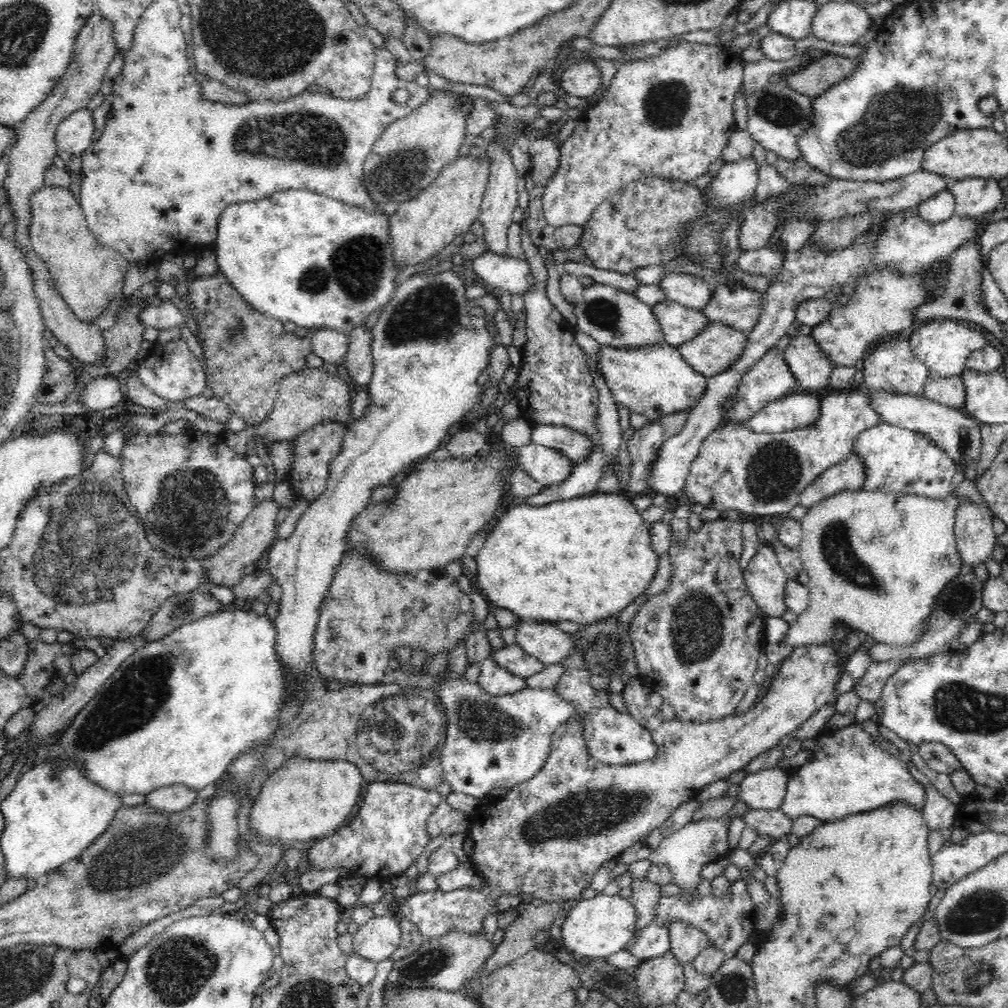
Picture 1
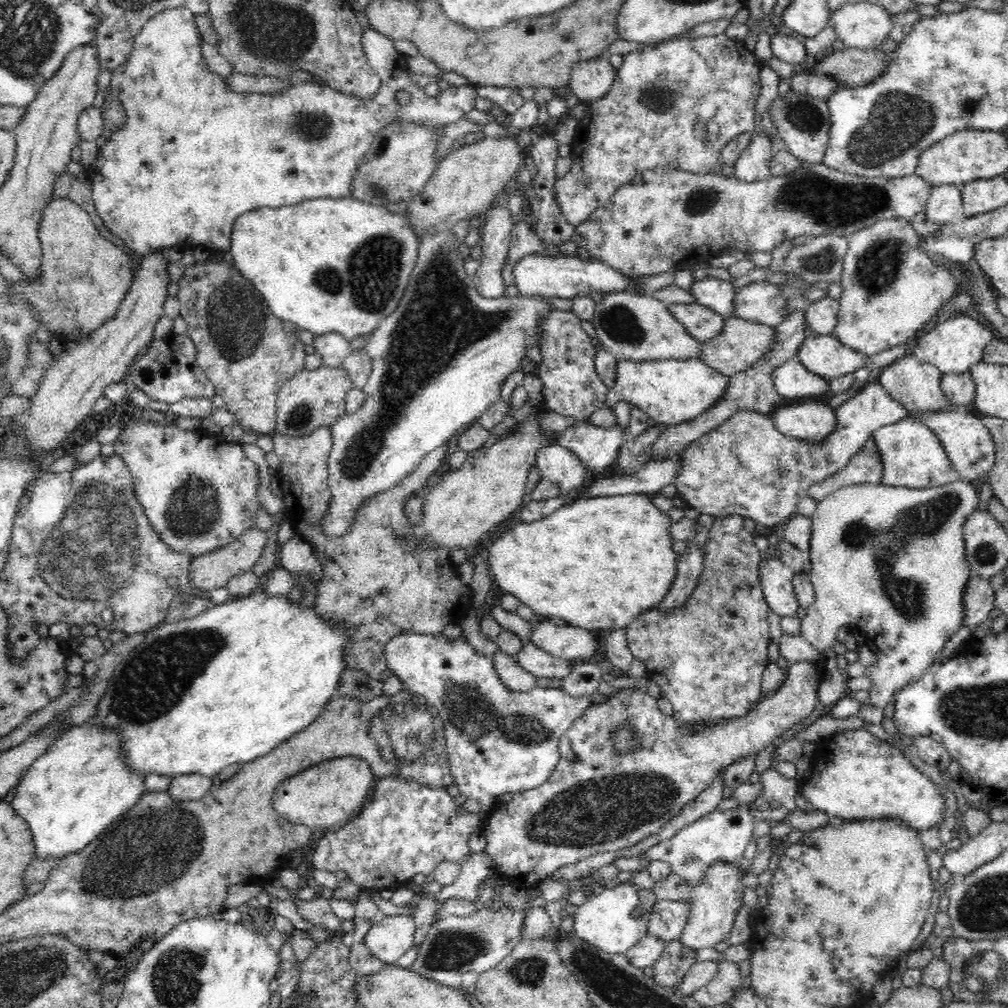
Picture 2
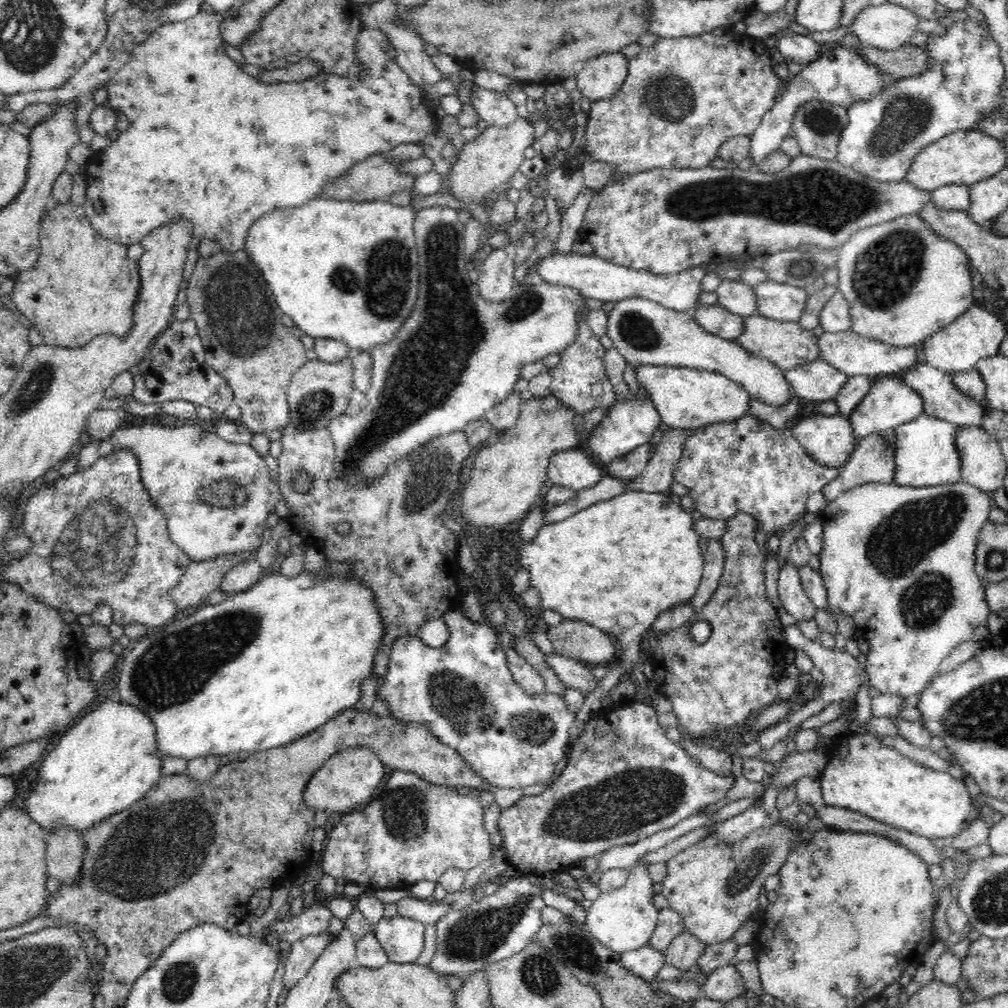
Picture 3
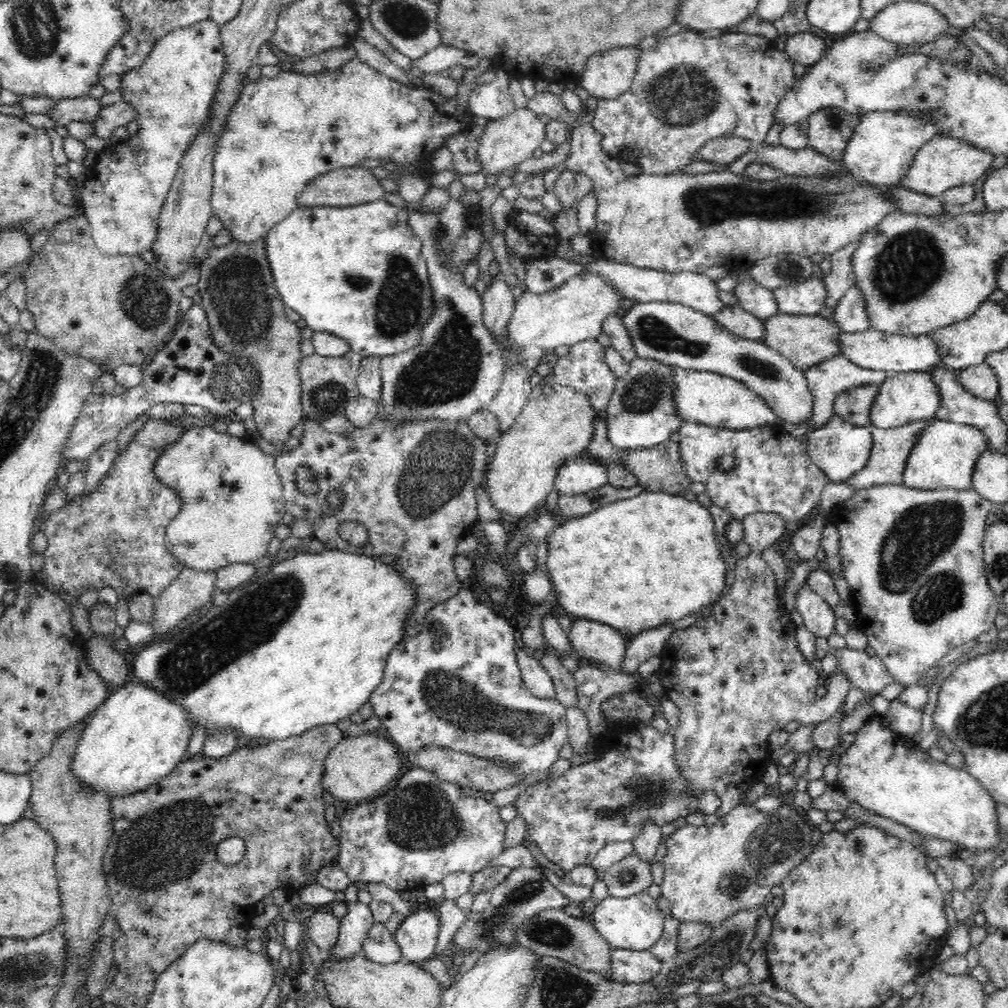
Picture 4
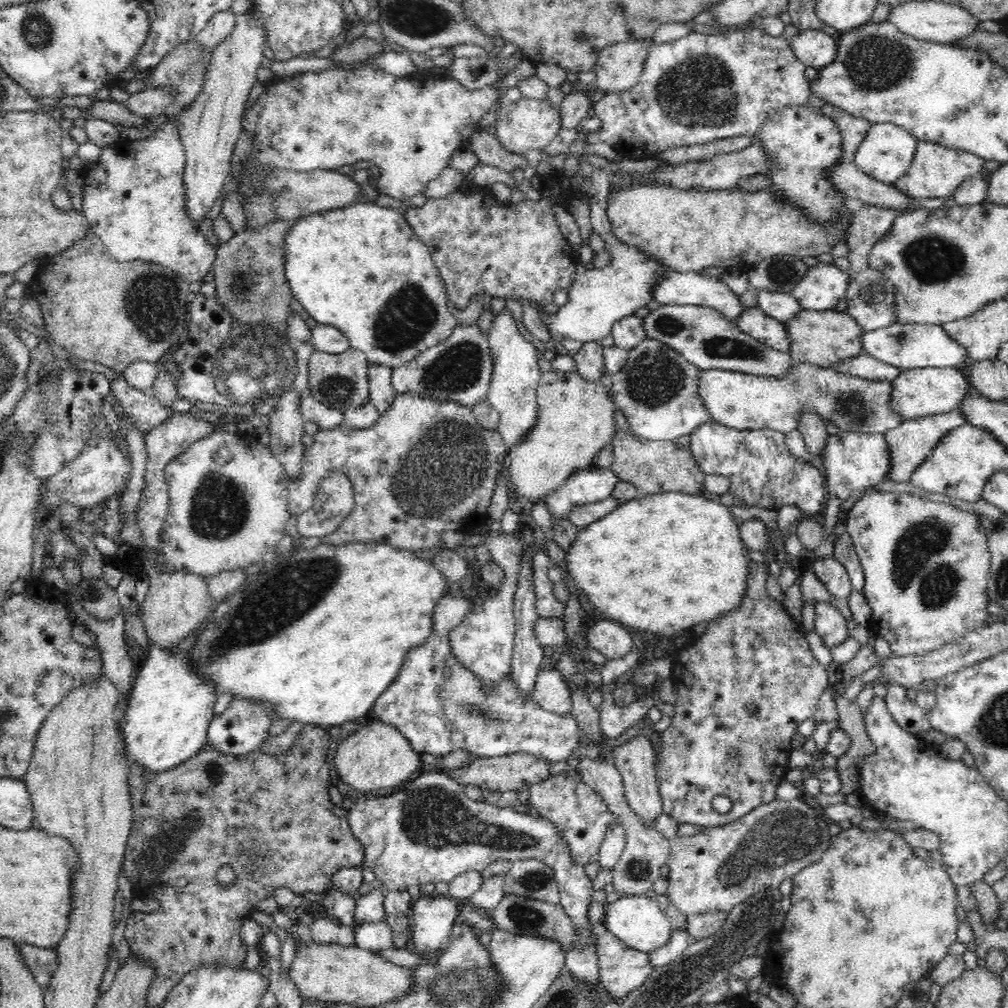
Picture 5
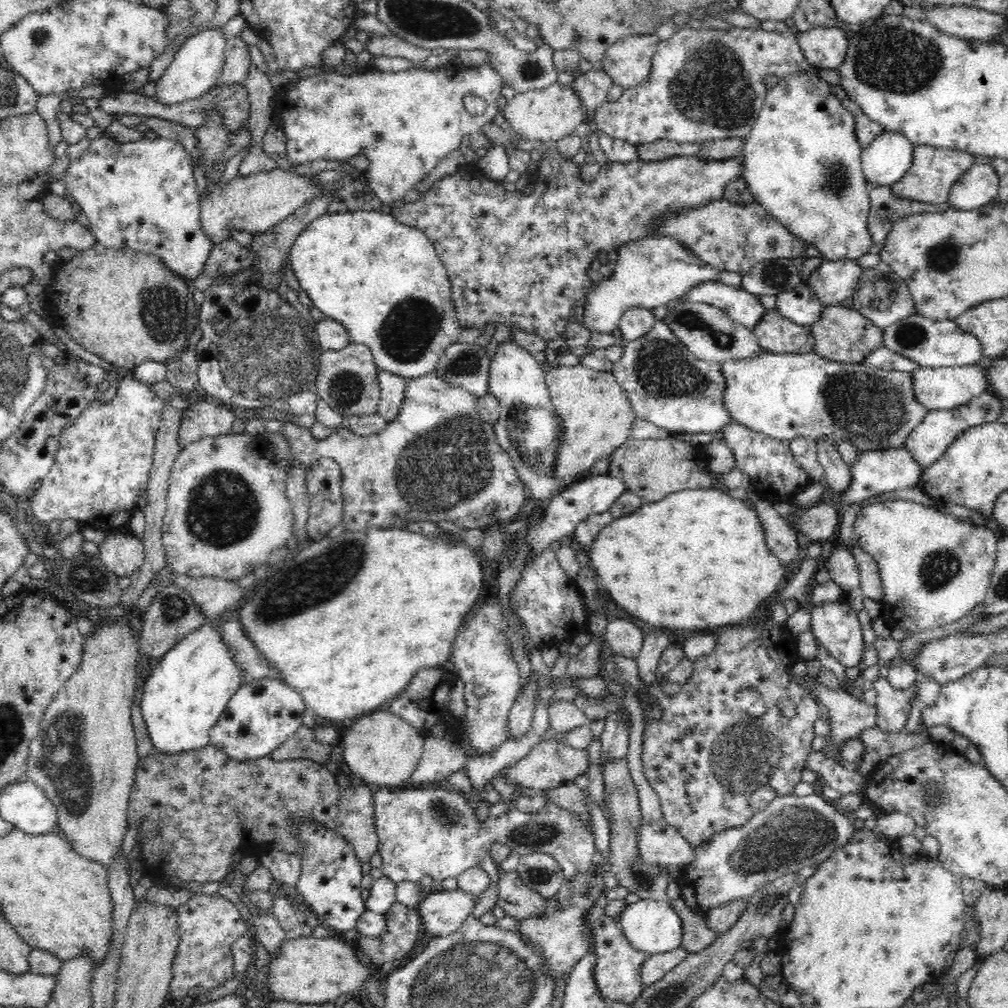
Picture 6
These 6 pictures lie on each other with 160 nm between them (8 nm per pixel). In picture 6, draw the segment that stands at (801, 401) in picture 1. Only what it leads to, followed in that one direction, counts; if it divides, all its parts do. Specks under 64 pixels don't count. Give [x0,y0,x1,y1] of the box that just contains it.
[842,447,924,504]

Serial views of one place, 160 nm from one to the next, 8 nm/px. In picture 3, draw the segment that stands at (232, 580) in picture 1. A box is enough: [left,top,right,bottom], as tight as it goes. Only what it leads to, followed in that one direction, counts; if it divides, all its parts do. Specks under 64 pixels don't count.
[171,551,257,611]

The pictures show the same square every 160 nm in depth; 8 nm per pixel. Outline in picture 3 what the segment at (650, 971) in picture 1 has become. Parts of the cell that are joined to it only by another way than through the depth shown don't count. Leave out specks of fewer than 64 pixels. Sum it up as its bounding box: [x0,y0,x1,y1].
[663,930,706,970]

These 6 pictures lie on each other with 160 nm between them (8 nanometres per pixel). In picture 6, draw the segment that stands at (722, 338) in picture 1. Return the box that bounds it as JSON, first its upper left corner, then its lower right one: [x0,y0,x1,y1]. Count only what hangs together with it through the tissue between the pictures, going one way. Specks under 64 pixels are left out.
[808,304,883,363]

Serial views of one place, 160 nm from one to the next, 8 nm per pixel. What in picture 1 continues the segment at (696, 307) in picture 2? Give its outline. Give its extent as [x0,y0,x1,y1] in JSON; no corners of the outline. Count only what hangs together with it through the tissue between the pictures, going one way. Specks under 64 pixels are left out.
[651,299,710,347]

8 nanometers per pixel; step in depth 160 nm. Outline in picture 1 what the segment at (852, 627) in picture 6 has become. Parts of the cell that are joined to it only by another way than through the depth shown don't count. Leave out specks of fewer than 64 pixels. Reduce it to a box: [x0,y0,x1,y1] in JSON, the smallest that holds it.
[745,543,789,618]

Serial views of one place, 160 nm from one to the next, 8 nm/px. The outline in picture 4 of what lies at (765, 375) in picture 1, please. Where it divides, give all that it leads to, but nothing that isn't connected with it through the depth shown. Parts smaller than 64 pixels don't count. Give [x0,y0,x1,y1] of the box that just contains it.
[804,354,889,428]

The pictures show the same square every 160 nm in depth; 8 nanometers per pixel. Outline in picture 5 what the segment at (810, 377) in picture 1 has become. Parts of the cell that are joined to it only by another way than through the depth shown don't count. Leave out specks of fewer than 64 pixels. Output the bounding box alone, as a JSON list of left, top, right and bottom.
[861,322,968,371]

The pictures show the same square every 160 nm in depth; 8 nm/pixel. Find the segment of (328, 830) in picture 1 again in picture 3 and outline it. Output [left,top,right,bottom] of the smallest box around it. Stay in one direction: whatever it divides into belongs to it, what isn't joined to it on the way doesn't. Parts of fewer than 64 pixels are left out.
[303,746,384,814]

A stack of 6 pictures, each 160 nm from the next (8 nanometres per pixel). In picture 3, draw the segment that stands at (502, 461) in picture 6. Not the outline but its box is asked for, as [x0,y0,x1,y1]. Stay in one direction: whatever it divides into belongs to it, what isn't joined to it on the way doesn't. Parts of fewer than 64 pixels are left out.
[278,424,480,678]

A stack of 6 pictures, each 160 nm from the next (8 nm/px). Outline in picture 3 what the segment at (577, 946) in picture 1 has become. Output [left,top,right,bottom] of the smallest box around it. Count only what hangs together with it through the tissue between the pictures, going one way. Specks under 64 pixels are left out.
[584,862,658,953]

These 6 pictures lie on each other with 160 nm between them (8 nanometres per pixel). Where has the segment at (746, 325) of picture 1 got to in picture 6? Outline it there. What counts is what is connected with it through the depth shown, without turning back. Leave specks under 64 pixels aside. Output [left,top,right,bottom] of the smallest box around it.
[806,259,863,304]

